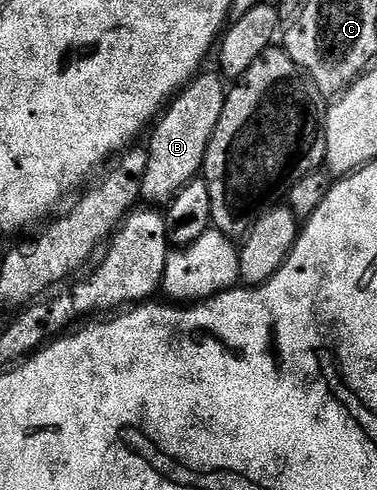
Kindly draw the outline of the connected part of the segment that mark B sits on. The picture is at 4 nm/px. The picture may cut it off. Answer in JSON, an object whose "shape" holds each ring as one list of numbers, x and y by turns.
{"shape":[[199,73,174,95,164,113,153,123,149,131,150,146,145,147,148,169,144,171,141,201,151,207,165,207,174,199,176,192,184,188,184,184,202,174,208,144,212,140,212,132,216,132,220,112,224,112,228,93,227,79,223,78,221,73,206,73]]}

